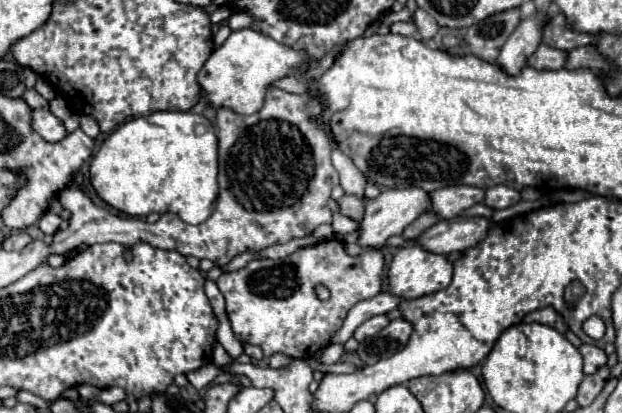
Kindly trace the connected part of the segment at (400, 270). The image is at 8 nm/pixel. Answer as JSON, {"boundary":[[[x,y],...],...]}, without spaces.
{"boundary":[[[408,243],[408,245],[400,247],[400,251],[392,259],[392,265],[388,271],[390,291],[394,291],[394,295],[404,297],[404,299],[422,297],[422,295],[446,289],[450,285],[450,279],[452,279],[452,271],[454,271],[454,267],[446,255],[426,251],[418,243]]]}

